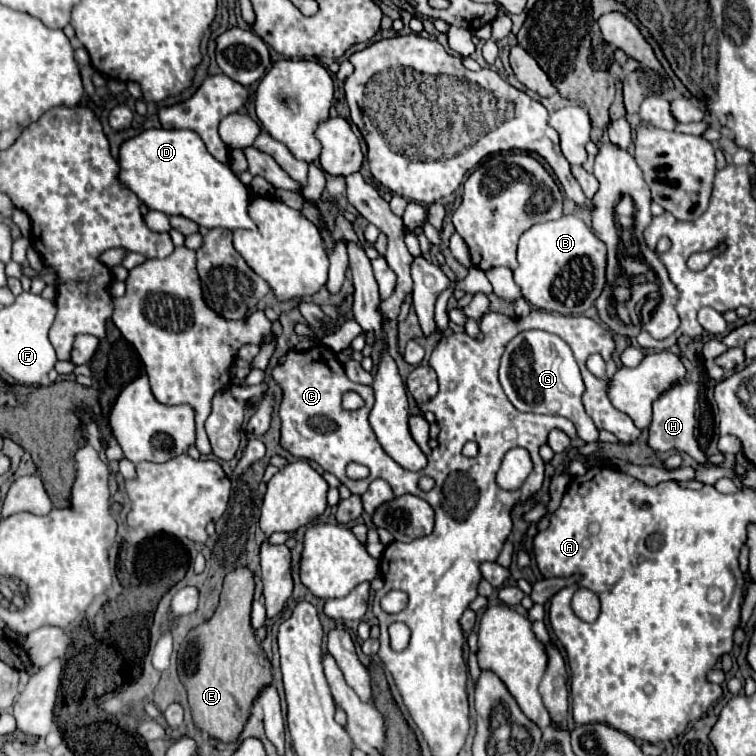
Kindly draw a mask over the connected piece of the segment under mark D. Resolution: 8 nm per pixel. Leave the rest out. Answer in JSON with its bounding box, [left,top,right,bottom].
[119,130,255,228]

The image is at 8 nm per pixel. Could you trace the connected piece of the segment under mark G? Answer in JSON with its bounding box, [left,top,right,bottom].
[499,330,599,442]

